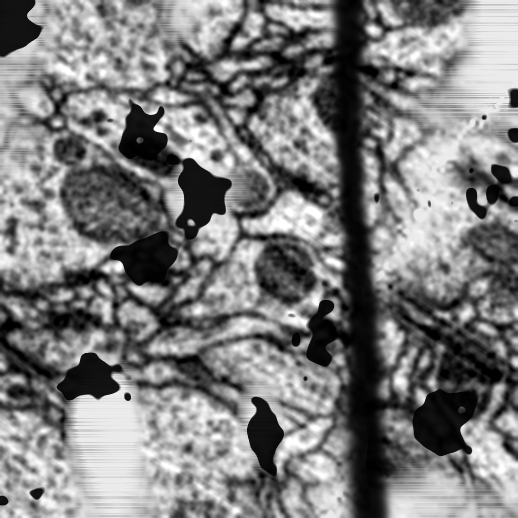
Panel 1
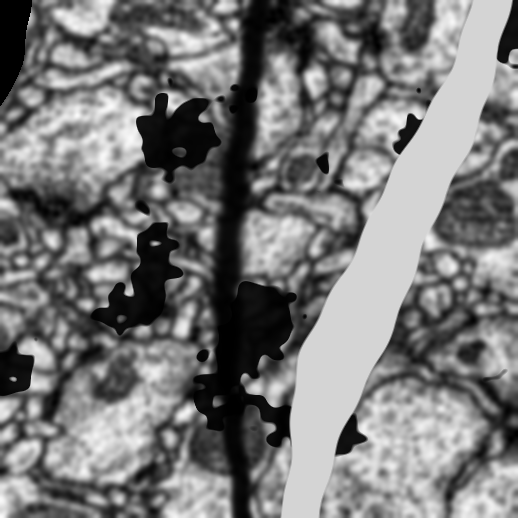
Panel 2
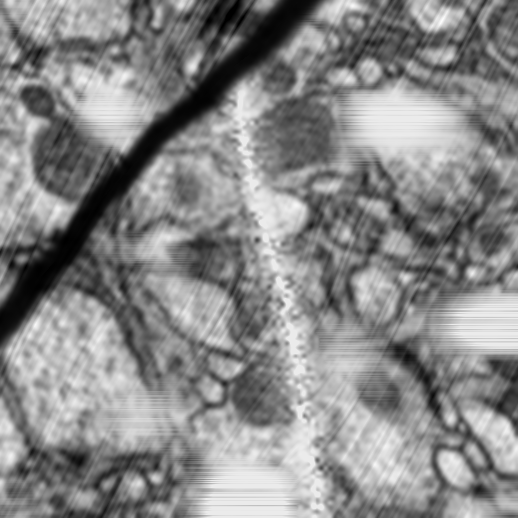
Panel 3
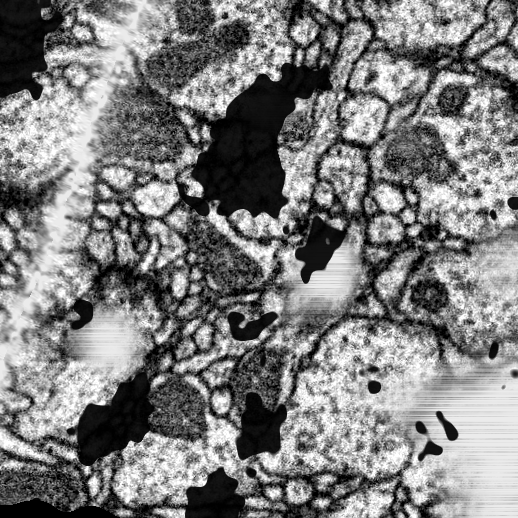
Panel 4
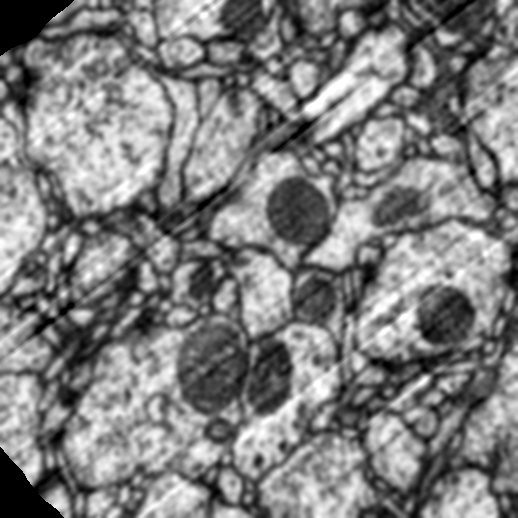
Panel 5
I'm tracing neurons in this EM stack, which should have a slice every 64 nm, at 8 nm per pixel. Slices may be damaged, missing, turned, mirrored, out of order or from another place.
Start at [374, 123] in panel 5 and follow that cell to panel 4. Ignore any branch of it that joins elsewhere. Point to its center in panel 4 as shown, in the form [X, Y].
[154, 200]

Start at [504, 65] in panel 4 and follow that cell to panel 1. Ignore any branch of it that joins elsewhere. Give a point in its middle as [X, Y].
[34, 100]

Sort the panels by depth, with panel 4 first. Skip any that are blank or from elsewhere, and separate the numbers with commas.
4, 2, 3, 1, 5

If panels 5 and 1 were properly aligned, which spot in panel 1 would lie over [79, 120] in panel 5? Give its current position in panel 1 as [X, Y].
[162, 479]

